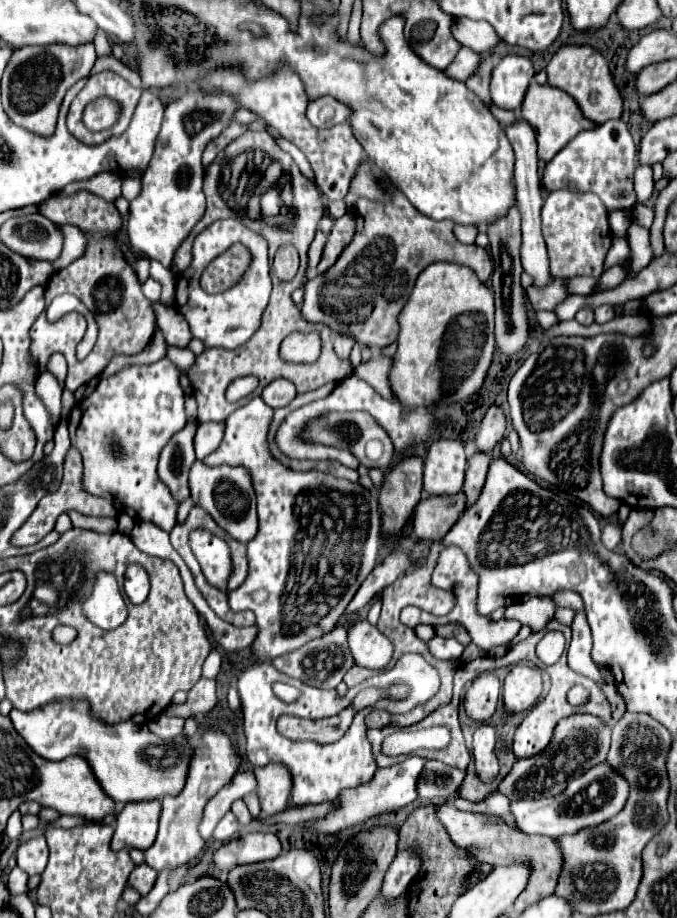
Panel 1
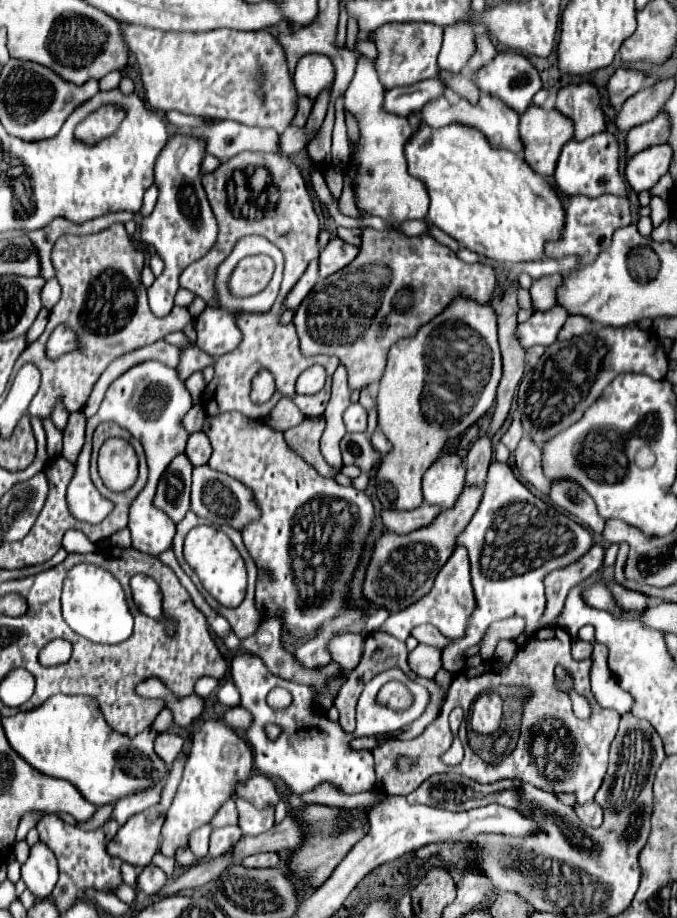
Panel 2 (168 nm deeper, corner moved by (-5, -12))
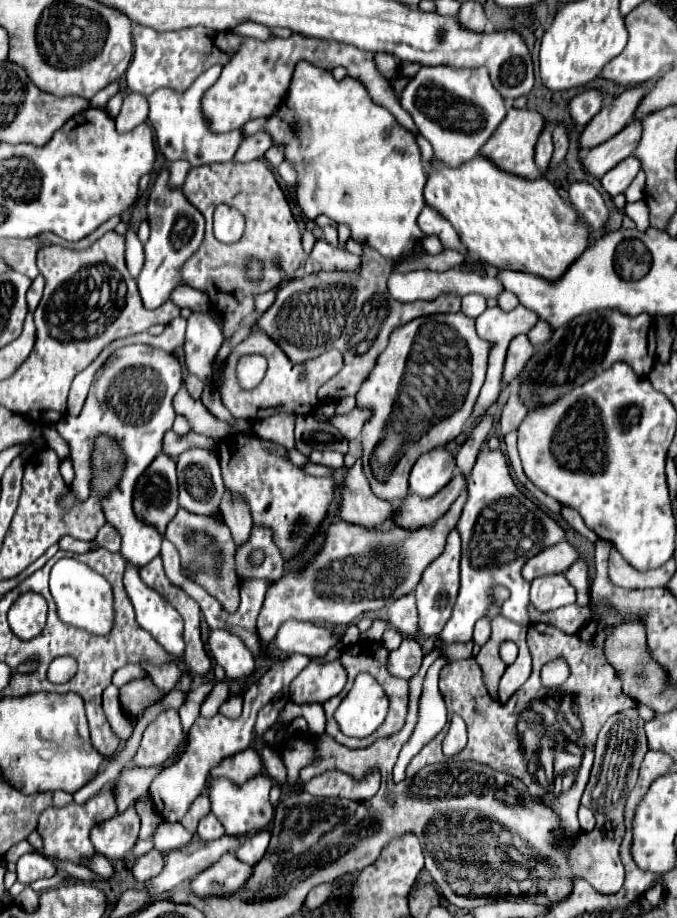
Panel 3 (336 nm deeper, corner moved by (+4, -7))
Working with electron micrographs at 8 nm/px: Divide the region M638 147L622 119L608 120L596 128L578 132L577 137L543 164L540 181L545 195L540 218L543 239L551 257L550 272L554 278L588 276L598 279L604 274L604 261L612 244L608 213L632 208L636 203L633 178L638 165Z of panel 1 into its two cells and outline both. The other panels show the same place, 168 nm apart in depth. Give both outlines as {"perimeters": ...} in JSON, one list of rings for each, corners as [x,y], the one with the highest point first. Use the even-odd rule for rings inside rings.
{"perimeters":[[[[622,119],[608,120],[591,130],[582,130],[543,164],[542,189],[544,192],[568,190],[575,194],[592,193],[599,197],[608,213],[632,208],[636,203],[633,178],[638,165],[638,147]]],[[[568,190],[545,192],[540,218],[543,239],[551,257],[550,272],[554,278],[588,276],[598,279],[604,274],[603,265],[612,244],[612,233],[608,210],[597,195],[575,194]]]]}

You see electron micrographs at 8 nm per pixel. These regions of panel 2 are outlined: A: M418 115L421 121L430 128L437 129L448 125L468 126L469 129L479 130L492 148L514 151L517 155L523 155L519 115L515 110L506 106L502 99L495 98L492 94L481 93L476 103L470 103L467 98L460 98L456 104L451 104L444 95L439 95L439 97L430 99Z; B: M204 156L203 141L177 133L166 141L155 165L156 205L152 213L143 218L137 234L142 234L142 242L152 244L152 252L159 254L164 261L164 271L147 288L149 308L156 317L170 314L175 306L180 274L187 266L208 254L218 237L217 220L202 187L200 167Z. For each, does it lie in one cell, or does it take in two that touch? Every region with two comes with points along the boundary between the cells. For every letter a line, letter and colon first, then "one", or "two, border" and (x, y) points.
A: one
B: one

